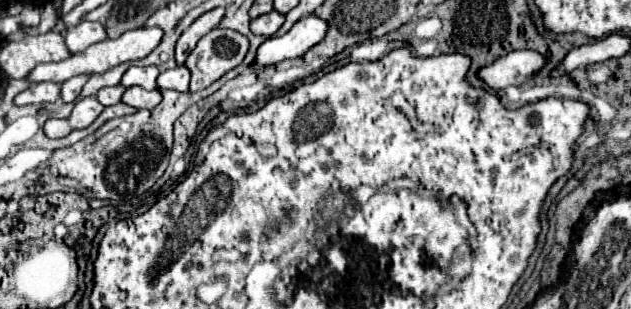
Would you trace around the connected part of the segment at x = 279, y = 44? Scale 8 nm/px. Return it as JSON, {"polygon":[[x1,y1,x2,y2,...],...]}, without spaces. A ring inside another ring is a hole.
{"polygon":[[303,16,295,26,283,34,283,36,273,36,271,40,265,40,259,50,257,50,257,62,263,66,277,64,287,58,299,58,303,56,311,46,319,44,329,30,329,24,315,16]]}

